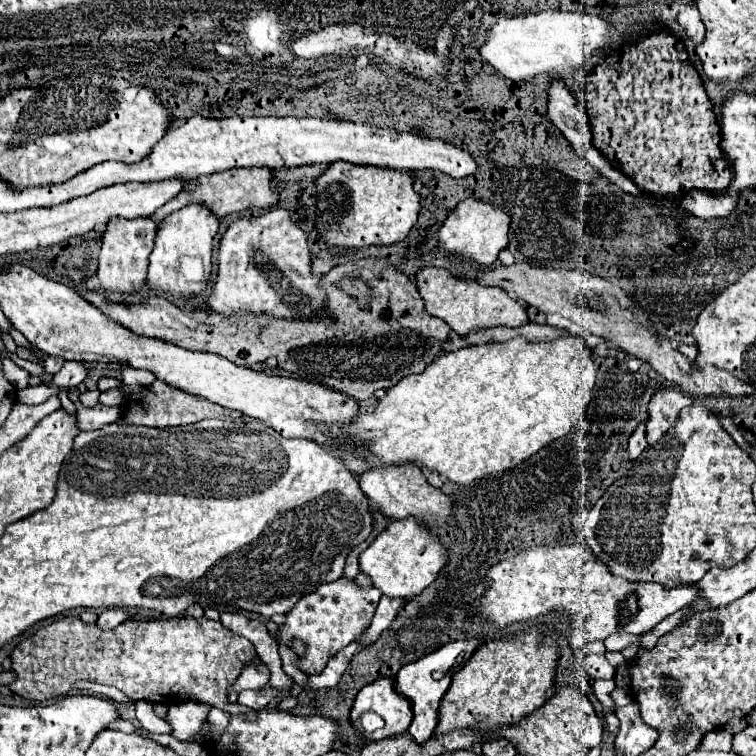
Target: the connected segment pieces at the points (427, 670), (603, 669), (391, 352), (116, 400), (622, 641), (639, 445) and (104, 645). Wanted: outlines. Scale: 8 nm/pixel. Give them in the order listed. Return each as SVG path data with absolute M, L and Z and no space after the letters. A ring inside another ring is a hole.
M467 638L467 640L457 640L457 642L449 642L449 646L441 646L439 650L431 652L431 654L425 654L421 658L417 658L417 662L409 662L405 664L399 672L397 672L397 678L395 678L395 686L397 690L407 696L413 704L413 722L409 726L409 734L421 744L425 740L429 740L437 728L437 722L439 722L439 704L441 704L441 698L445 696L449 684L451 684L451 676L445 676L441 680L433 680L431 672L433 670L441 670L441 672L447 672L451 674L457 658L465 652L467 656L473 652L473 648L481 646L481 638Z
M587 654L585 656L585 670L593 680L613 680L615 678L615 666L611 666L605 656Z
M377 258L339 264L321 278L321 288L327 294L325 312L309 320L293 322L287 318L271 318L267 326L259 326L255 322L235 324L233 318L223 316L215 320L213 314L203 312L189 314L161 296L153 296L131 306L111 304L83 280L81 270L73 270L69 276L87 302L105 310L107 318L137 334L161 338L187 350L211 352L239 366L253 366L269 356L277 356L279 368L289 372L293 378L339 390L357 400L367 400L375 394L375 390L391 388L401 378L423 372L425 364L429 364L435 354L443 352L443 344L451 334L445 320L435 318L425 310L423 298L409 278L387 264L387 260ZM345 278L367 282L371 290L369 308L361 308L355 298L349 298L349 294L341 290L339 282Z
M117 388L107 390L99 396L99 404L103 404L103 406L121 406L123 404L123 394Z
M623 634L623 636L609 636L603 643L607 646L607 650L621 652L625 646L639 642L639 638L641 638L641 636L635 636L635 634Z
M641 422L641 424L633 430L633 434L631 434L631 438L629 438L629 458L631 458L631 460L637 458L637 456L643 452L643 448L647 448L645 428L647 428L647 422Z
M65 616L39 628L15 646L11 668L17 672L17 680L9 688L23 698L43 702L65 696L71 692L75 680L85 678L115 686L131 700L159 702L165 706L197 700L229 714L245 714L245 706L229 704L227 690L253 658L255 646L247 638L235 636L221 622L207 618L128 619L105 632L95 624L81 622L77 616Z

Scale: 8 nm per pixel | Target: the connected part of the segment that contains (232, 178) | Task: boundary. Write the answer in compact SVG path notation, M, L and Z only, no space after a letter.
M233 168L233 170L225 170L225 172L217 172L217 174L209 174L205 178L195 178L193 182L185 182L183 190L171 198L165 206L161 206L159 210L155 210L155 214L151 214L153 222L157 224L157 228L161 226L161 222L181 210L183 206L189 206L189 204L201 204L205 208L211 210L213 216L217 218L225 218L229 214L237 214L237 212L243 212L243 210L255 210L255 208L271 208L277 204L277 190L271 188L271 178L273 178L273 172L269 168Z

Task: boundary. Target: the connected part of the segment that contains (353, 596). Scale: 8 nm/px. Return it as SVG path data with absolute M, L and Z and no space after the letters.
M347 578L323 584L293 606L287 614L287 622L279 626L277 642L291 646L291 638L303 640L307 644L307 654L299 658L299 668L305 674L315 674L339 648L351 644L369 626L379 598L381 592L377 588L359 588Z

